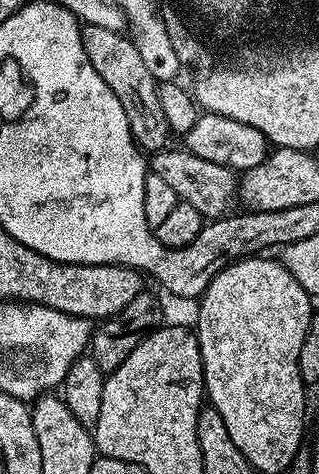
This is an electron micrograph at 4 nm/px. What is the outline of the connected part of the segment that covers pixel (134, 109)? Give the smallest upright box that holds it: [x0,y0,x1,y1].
[82,25,172,153]

